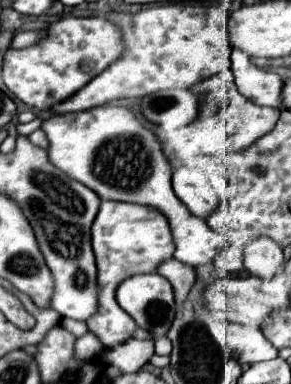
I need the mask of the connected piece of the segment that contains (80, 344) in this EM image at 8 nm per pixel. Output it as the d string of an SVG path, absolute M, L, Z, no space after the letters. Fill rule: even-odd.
M89 332L81 338L77 338L75 342L75 348L73 348L73 356L79 358L79 360L91 360L93 356L99 356L103 352L99 340Z

